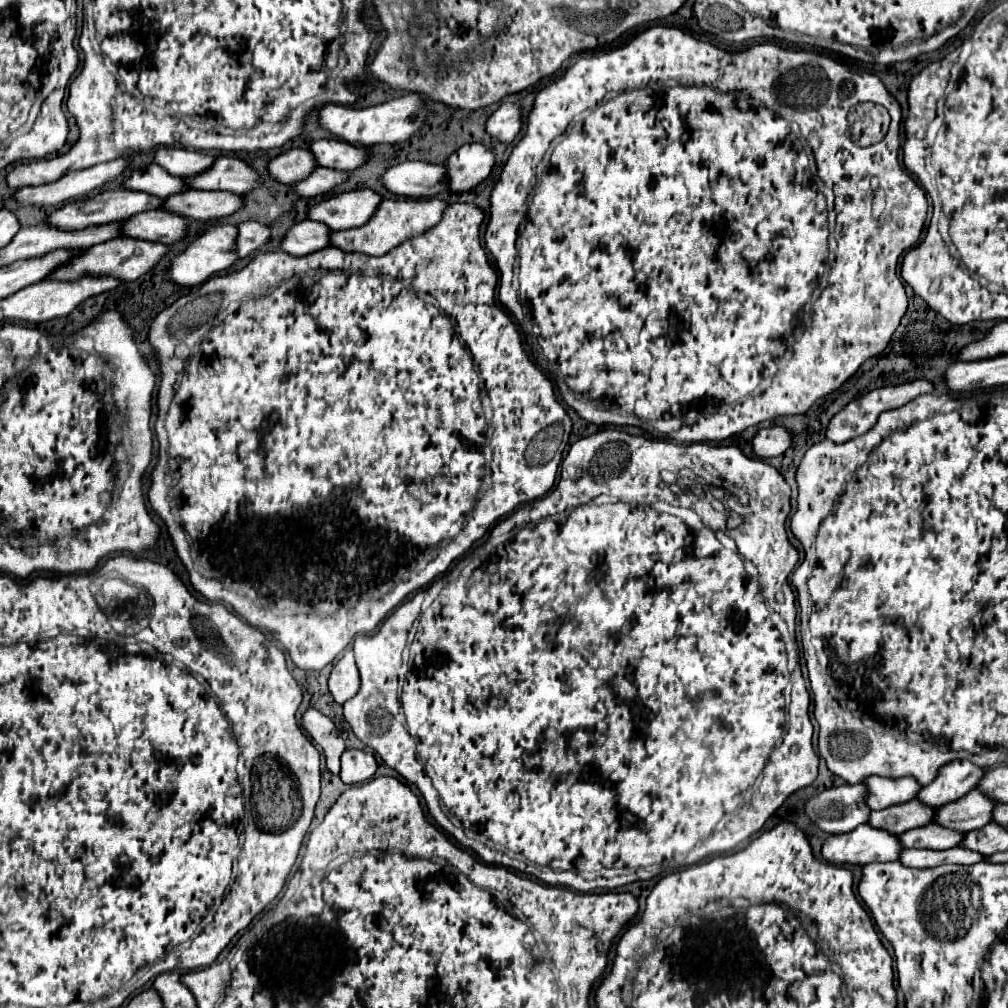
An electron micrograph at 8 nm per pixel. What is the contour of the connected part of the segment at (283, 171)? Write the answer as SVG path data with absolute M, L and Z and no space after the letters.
M290 148L282 154L274 156L268 162L268 174L278 184L292 184L294 180L300 180L310 172L310 168L316 168L314 156L310 150L304 148Z

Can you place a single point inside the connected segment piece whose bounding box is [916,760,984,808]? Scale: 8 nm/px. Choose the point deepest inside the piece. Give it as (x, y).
(956, 778)

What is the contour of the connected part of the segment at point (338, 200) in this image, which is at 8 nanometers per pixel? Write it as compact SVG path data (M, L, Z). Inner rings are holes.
M368 188L336 194L316 206L310 206L308 218L326 224L332 230L362 226L380 204L380 196Z

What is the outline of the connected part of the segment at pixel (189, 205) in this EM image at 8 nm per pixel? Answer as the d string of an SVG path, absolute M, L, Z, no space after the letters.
M186 190L170 194L162 200L162 210L174 212L188 220L214 220L236 212L242 206L242 198L232 192L214 190Z

